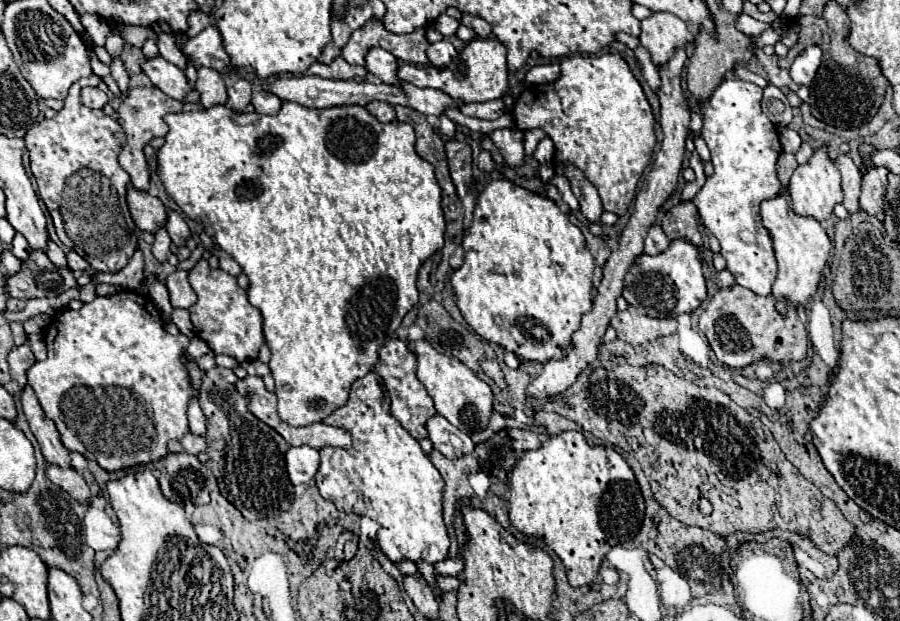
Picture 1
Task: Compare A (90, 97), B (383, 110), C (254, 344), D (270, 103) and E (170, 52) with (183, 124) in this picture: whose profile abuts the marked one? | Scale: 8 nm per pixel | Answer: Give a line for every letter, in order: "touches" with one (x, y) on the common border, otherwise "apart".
A: apart
B: touches (377, 119)
C: touches (259, 311)
D: touches (270, 114)
E: apart

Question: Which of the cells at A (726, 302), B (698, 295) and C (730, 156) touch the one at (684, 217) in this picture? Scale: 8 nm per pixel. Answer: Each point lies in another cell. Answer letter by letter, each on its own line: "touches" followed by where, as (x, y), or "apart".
A: apart
B: touches (689, 243)
C: touches (695, 207)

